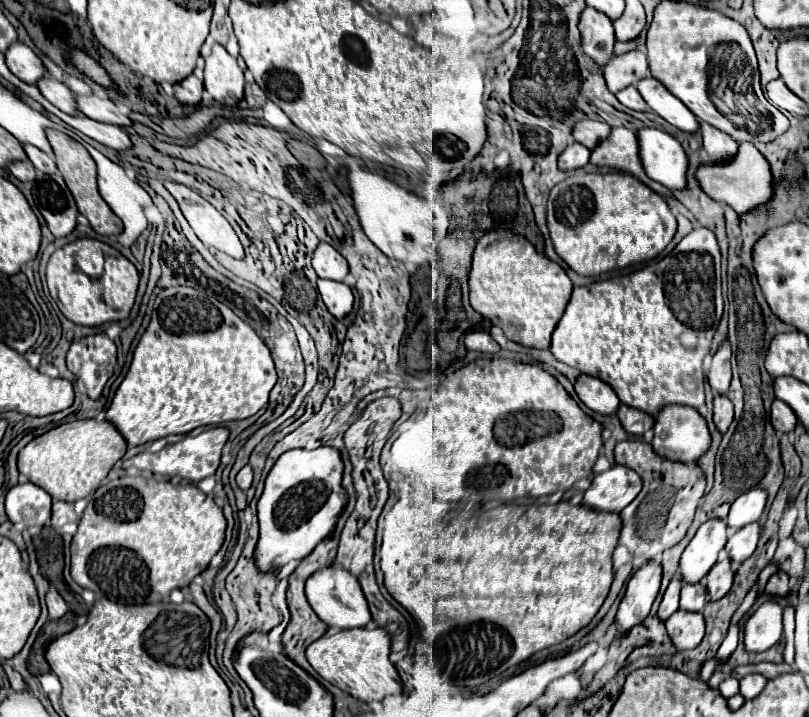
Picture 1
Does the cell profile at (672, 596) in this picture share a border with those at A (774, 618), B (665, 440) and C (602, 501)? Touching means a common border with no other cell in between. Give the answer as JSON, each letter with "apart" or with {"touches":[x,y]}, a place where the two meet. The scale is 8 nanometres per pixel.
{"A":"apart","B":"apart","C":"apart"}

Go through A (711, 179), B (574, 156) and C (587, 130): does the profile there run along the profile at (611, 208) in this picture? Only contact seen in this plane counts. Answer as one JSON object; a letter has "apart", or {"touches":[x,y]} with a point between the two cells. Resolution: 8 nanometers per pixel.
{"A":"apart","B":{"touches":[575,171]},"C":"apart"}

